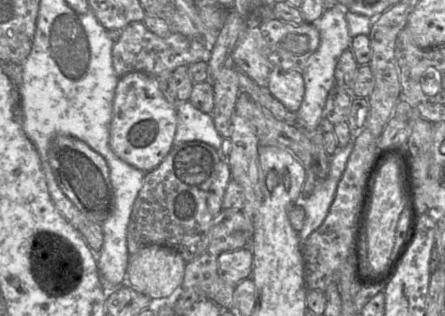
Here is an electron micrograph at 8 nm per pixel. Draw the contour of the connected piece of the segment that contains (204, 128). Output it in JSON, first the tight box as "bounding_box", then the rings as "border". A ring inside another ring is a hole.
{"bounding_box":[173,101,224,149],"border":[[[176,101],[177,127],[173,146],[188,141],[202,141],[215,149],[221,149],[224,139],[216,130],[211,114],[204,113],[189,101]]]}

